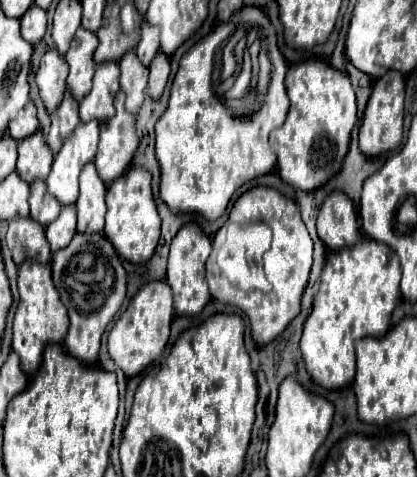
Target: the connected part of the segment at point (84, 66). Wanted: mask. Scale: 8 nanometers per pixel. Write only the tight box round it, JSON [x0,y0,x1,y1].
[66,28,98,100]

